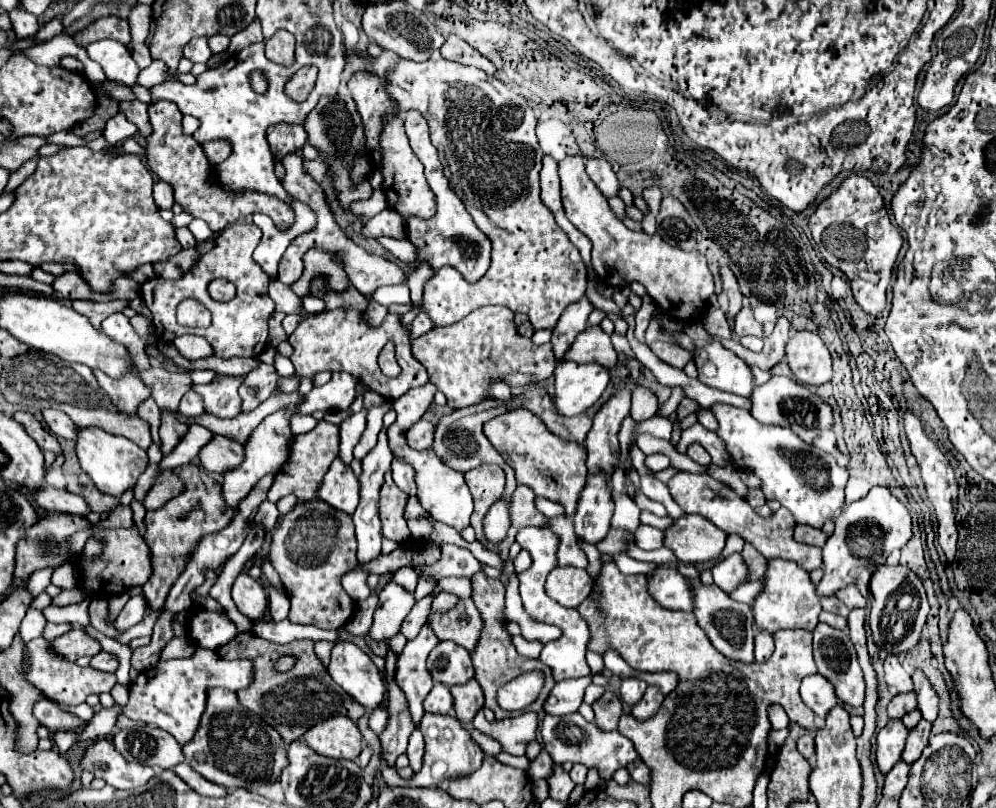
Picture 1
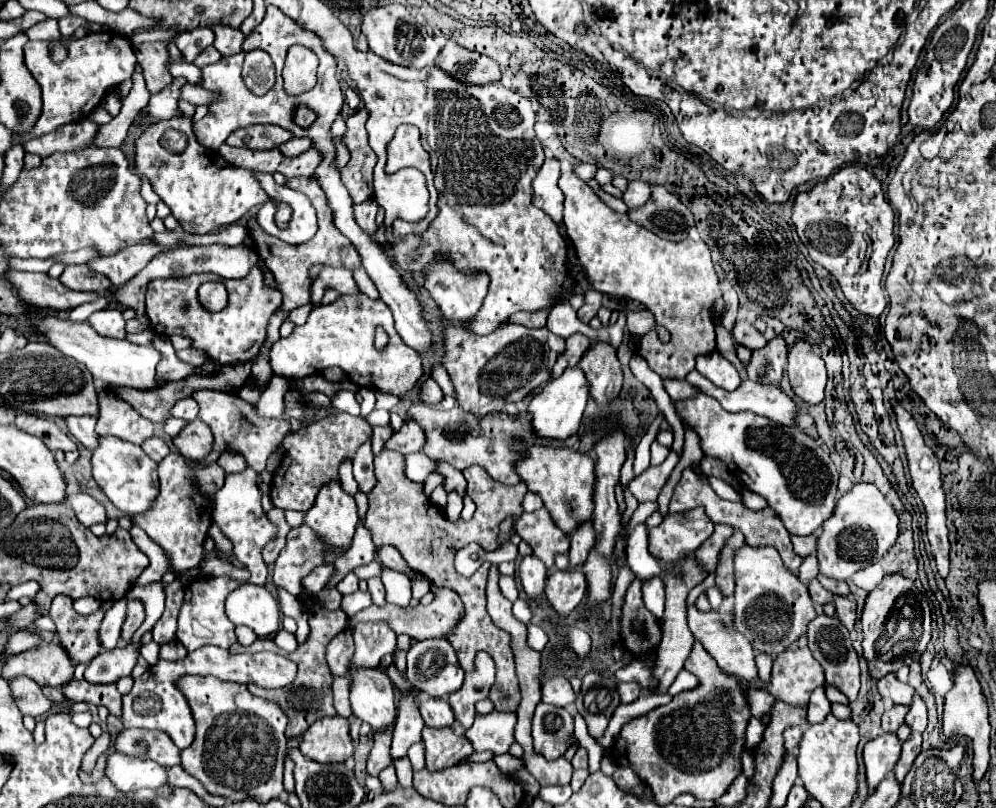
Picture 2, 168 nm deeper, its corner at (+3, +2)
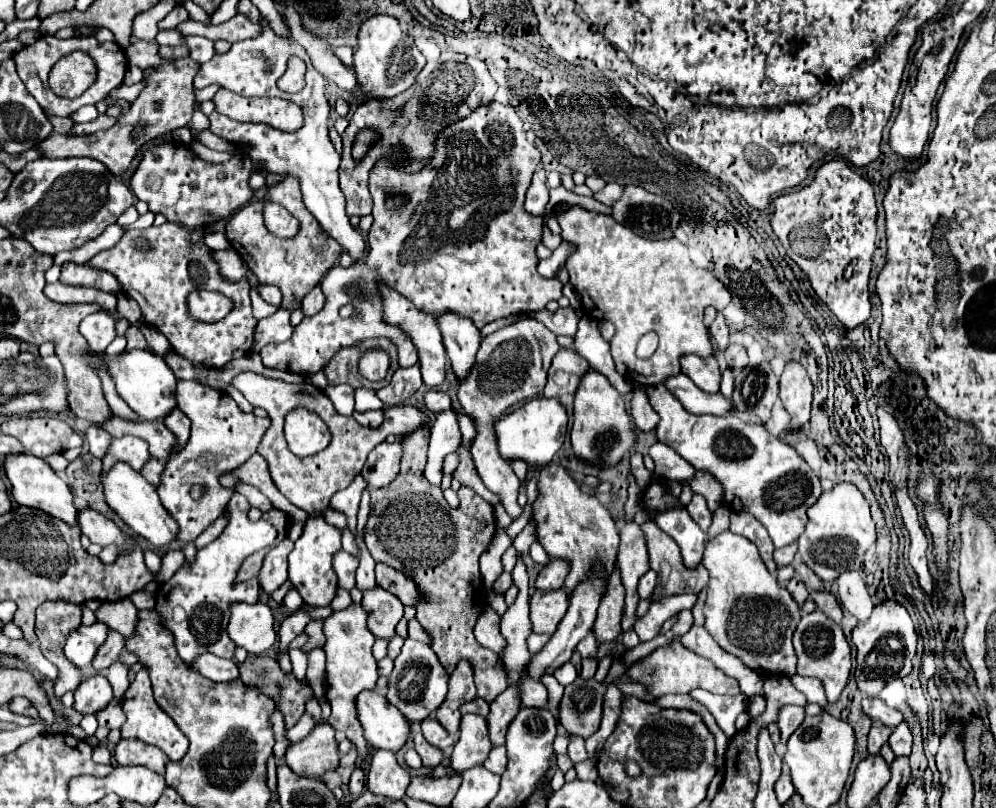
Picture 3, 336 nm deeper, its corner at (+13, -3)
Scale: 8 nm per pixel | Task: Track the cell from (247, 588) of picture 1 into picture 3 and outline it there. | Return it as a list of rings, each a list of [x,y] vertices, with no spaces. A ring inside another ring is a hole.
[[[263,602],[233,604],[227,632],[237,646],[245,648],[253,656],[267,654],[277,640],[273,614]]]

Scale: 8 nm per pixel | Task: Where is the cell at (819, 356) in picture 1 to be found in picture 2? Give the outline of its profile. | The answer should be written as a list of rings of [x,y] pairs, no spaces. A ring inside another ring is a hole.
[[[799,339],[791,347],[787,375],[797,397],[809,403],[819,403],[823,399],[827,383],[825,361],[821,359],[819,349],[811,345],[807,339]]]

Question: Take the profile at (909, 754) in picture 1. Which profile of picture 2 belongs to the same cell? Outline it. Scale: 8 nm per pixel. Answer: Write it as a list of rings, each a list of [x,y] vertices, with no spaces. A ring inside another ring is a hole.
[[[913,731],[913,733],[909,735],[909,739],[903,743],[901,757],[899,757],[897,765],[895,765],[895,777],[897,777],[899,783],[903,781],[903,777],[905,777],[907,771],[911,769],[911,765],[913,765],[913,761],[917,759],[919,751],[921,751],[921,733],[915,733],[915,731]]]

